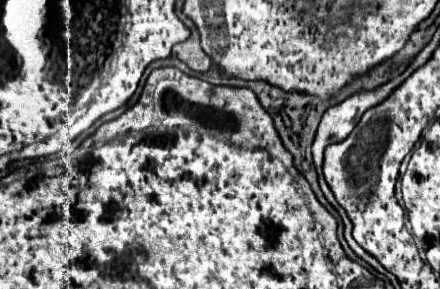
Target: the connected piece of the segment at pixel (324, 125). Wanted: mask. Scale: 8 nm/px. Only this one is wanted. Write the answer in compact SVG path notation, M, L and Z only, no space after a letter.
M398 76L398 78L390 80L388 84L376 88L374 92L354 94L354 96L346 98L342 104L336 104L324 112L318 132L316 132L316 138L314 138L314 144L312 144L312 160L314 160L318 176L322 174L324 148L328 144L340 142L346 134L344 128L354 128L368 108L374 108L380 102L384 102L388 98L388 94L392 94L396 90L396 86L400 86L400 84L402 84L402 78Z

